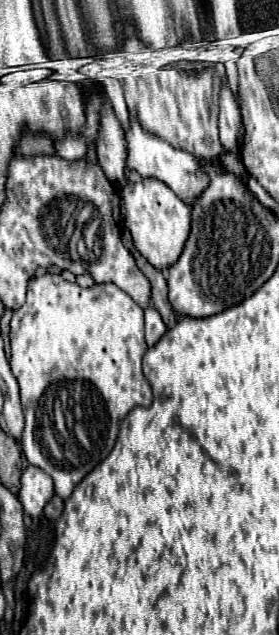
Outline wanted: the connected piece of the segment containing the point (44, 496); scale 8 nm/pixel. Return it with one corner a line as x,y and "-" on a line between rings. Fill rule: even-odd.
27,467
21,475
21,491
19,501
23,503
23,509
31,517
39,517
43,507
51,501
55,495
51,477
45,471
39,471
39,467

